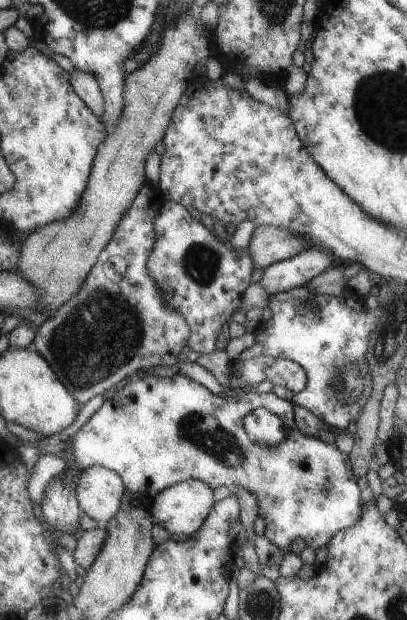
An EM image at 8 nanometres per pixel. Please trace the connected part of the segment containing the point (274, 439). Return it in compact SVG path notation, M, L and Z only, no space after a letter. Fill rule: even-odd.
M265 408L252 410L249 416L244 418L244 427L251 441L262 447L283 441L287 430L282 420Z

